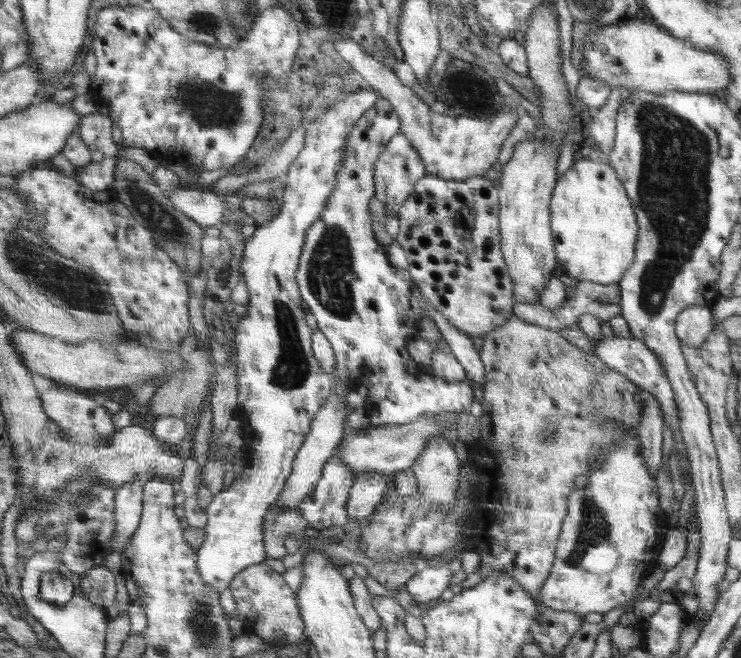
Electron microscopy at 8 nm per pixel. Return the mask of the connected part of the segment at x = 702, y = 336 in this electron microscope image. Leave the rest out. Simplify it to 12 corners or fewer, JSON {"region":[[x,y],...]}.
{"region":[[710,306],[678,315],[680,344],[700,349],[713,328]]}

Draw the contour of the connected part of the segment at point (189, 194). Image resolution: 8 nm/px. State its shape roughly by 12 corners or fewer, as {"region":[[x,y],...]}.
{"region":[[182,187],[165,195],[204,228],[221,225],[226,196]]}

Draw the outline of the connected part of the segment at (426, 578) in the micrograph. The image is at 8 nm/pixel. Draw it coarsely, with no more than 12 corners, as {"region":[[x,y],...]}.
{"region":[[448,563],[426,567],[407,581],[414,600],[432,603],[452,584]]}

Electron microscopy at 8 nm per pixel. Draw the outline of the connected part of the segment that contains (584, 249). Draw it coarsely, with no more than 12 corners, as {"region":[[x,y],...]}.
{"region":[[589,157],[550,208],[560,271],[612,284],[639,225],[617,171]]}

